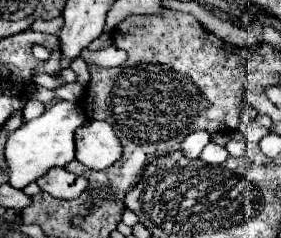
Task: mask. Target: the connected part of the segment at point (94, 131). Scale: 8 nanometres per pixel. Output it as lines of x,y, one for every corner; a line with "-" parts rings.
87,121
75,135
75,159
93,171
103,171
123,157
121,141
105,121

